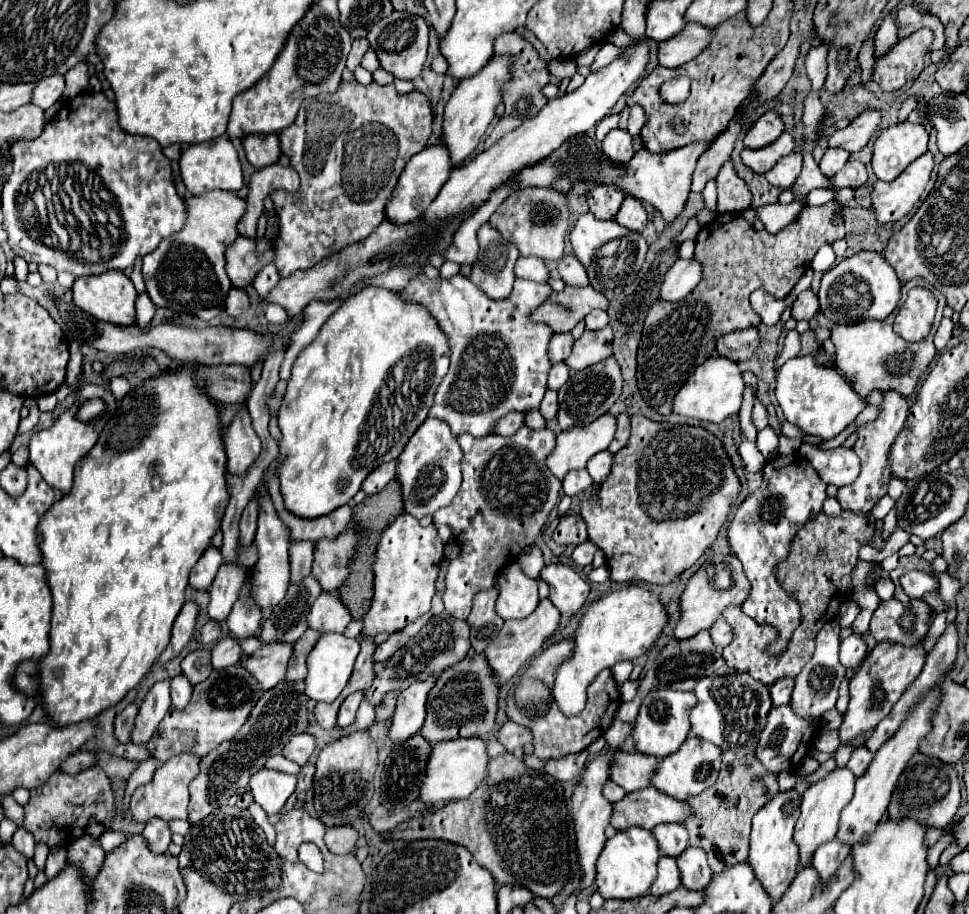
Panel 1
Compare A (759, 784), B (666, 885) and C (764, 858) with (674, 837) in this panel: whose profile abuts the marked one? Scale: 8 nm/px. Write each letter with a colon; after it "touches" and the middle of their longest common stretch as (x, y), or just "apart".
A: touches (687, 833)
B: touches (669, 855)
C: apart

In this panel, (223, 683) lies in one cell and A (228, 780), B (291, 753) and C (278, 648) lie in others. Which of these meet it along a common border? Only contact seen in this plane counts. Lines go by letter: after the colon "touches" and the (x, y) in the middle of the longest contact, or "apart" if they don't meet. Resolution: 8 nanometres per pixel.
A: touches (237, 731)
B: apart
C: touches (252, 676)

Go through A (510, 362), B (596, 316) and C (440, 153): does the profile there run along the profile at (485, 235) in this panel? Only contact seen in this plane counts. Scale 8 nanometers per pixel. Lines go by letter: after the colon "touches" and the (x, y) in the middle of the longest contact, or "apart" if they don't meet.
A: touches (486, 294)
B: apart
C: apart

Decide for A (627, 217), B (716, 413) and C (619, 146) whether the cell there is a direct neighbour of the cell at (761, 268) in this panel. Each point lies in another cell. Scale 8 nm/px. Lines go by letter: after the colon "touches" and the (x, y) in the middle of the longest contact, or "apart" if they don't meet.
A: apart
B: touches (688, 378)
C: apart

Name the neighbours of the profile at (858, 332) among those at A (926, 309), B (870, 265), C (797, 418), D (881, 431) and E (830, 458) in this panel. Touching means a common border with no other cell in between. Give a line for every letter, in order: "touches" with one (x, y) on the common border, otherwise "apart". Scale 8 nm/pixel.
A: touches (905, 339)
B: touches (861, 320)
C: touches (842, 374)
D: touches (895, 390)
E: apart

